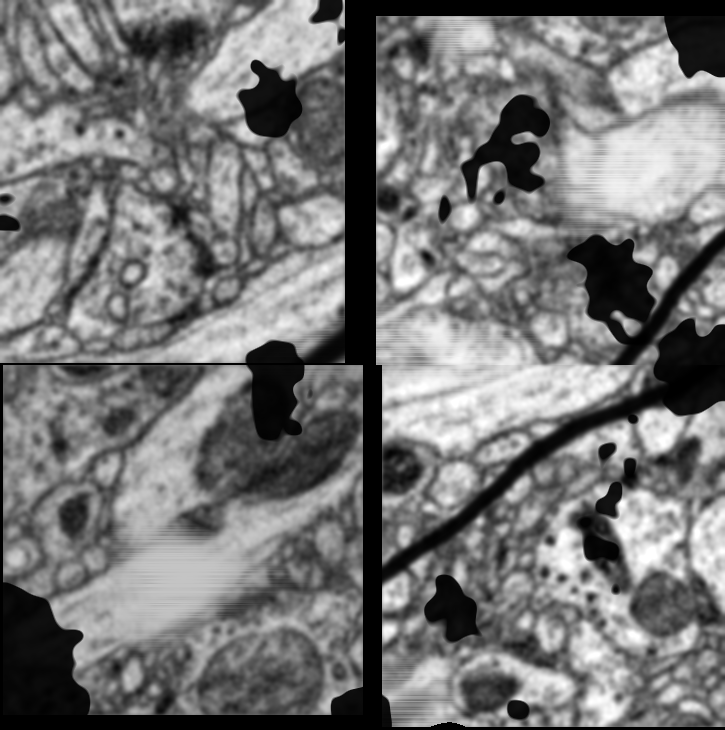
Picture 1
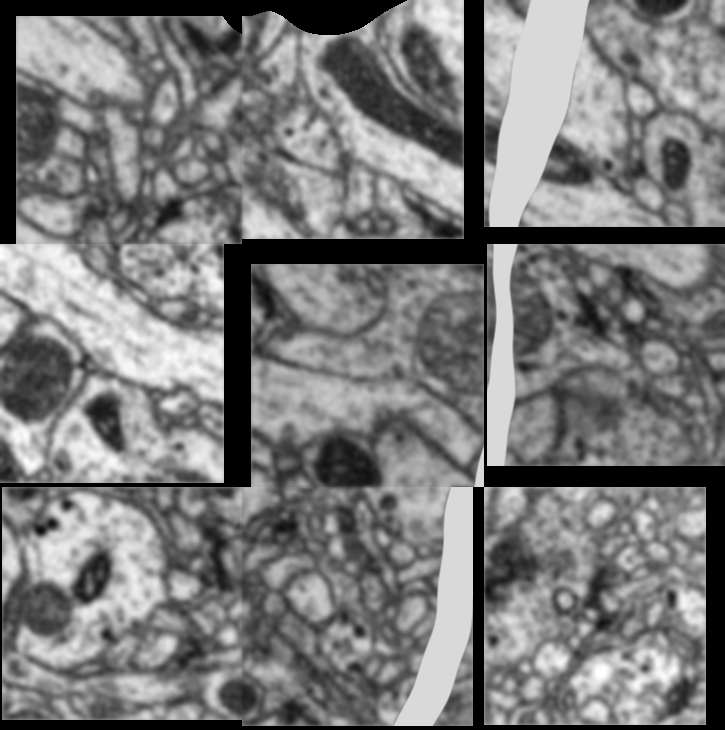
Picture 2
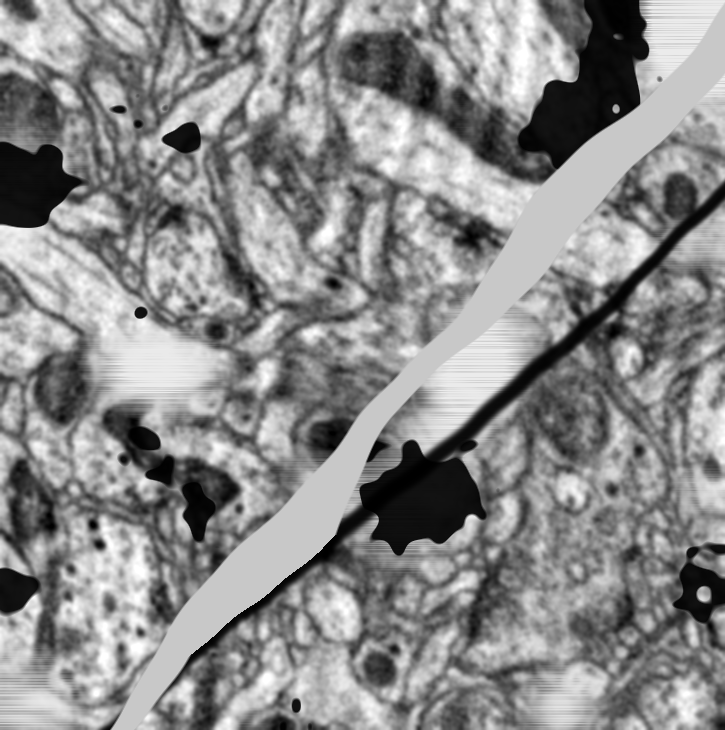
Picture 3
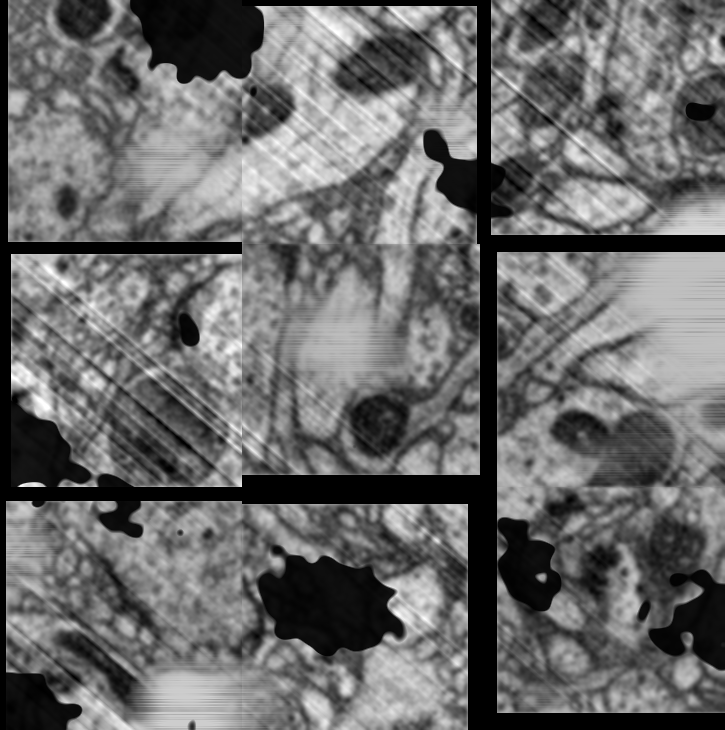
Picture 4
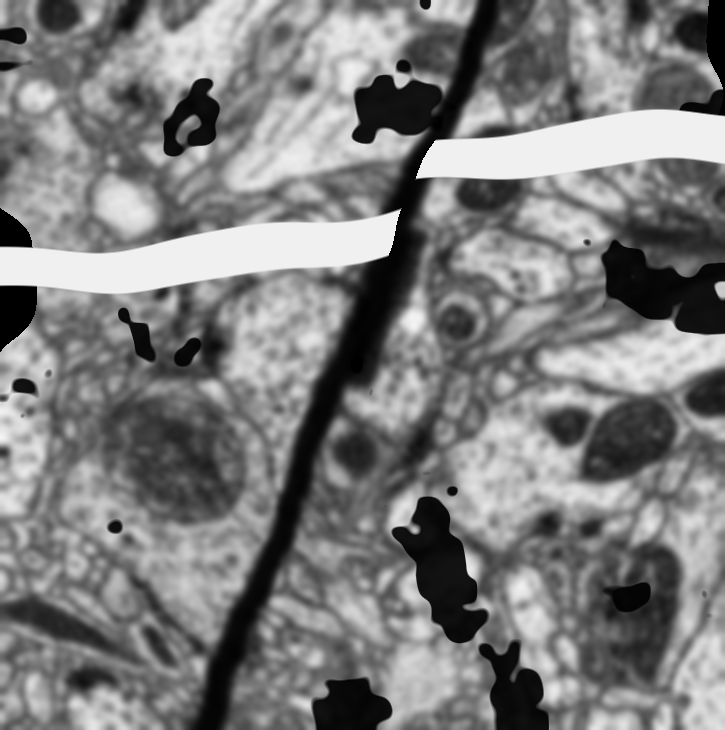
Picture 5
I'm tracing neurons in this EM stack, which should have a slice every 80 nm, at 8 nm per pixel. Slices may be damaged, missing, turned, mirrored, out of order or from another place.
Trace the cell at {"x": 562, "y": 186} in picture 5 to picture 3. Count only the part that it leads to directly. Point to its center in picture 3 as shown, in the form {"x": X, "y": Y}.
{"x": 202, "y": 113}

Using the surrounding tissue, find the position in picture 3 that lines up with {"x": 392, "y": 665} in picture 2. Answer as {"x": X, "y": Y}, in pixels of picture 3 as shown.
{"x": 431, "y": 685}

